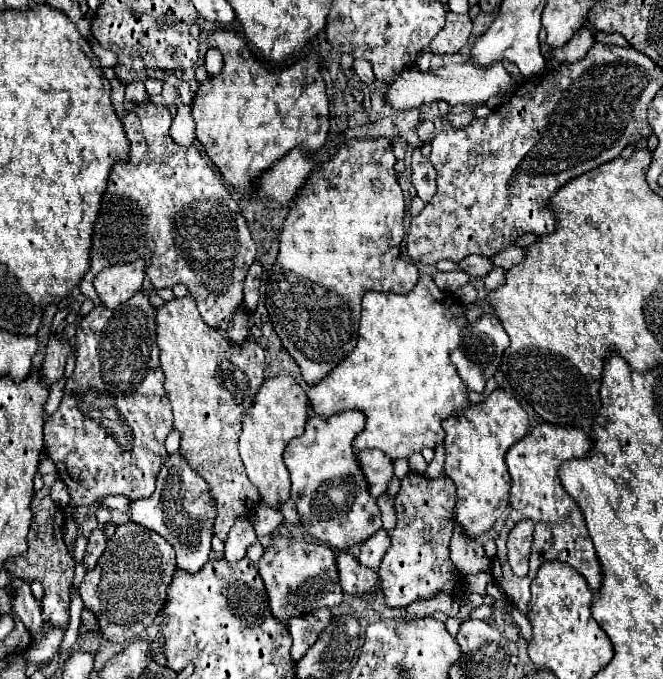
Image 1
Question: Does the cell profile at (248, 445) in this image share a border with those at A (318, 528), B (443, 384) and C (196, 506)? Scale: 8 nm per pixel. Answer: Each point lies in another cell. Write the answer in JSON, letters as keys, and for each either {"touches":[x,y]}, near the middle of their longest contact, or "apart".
{"A":{"touches":[285,449]},"B":{"touches":[307,398]},"C":"apart"}

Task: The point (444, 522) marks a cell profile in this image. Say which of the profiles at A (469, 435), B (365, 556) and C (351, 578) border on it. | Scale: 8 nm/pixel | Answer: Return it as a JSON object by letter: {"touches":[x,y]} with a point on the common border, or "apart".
{"A":{"touches":[456,491]},"B":{"touches":[387,549]},"C":{"touches":[379,579]}}

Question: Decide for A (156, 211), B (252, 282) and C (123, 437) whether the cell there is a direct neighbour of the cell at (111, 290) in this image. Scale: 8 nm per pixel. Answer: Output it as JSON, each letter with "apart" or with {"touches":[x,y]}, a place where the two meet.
{"A":{"touches":[116,264]},"B":"apart","C":{"touches":[120,304]}}

